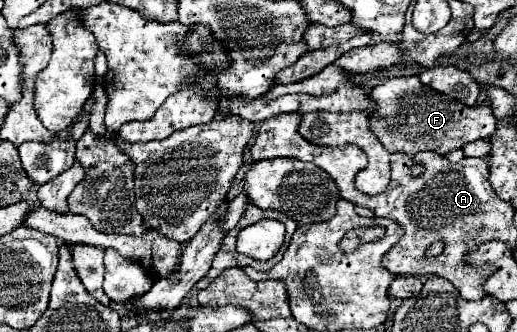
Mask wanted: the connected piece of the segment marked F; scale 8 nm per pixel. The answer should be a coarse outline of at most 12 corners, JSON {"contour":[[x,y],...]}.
{"contour":[[389,78],[369,96],[389,152],[447,154],[495,134],[487,104]]}

